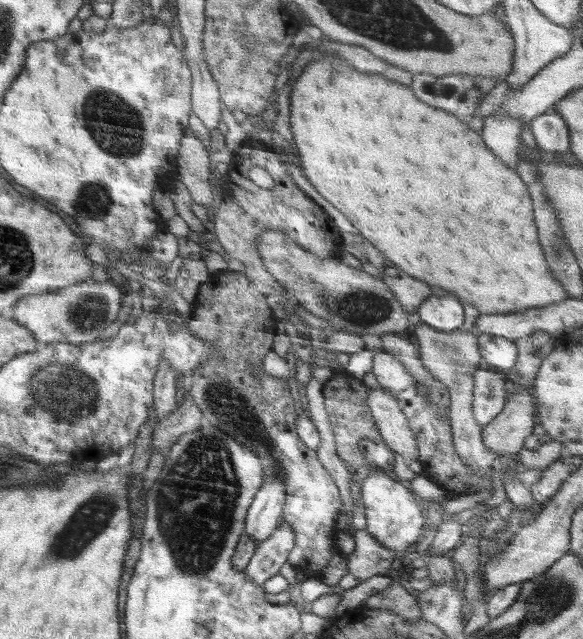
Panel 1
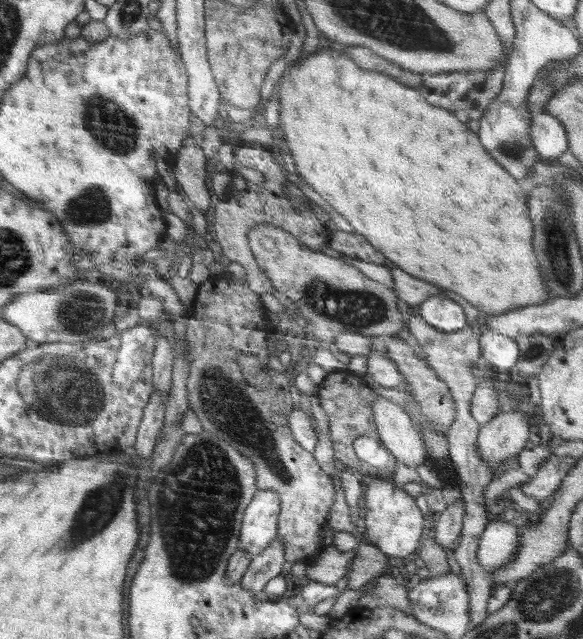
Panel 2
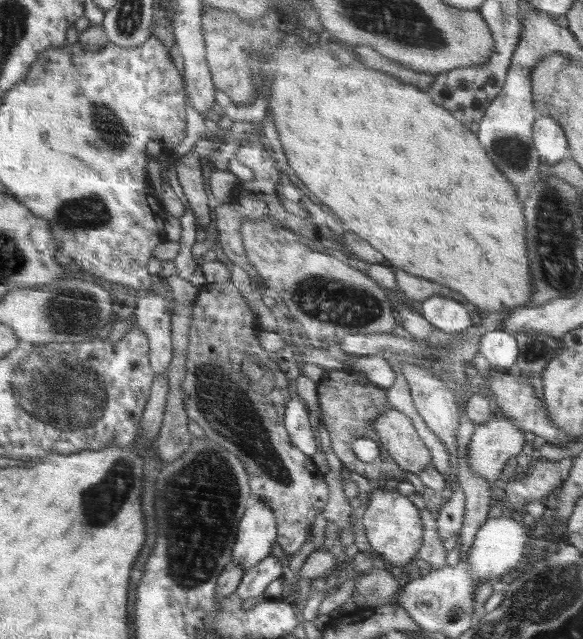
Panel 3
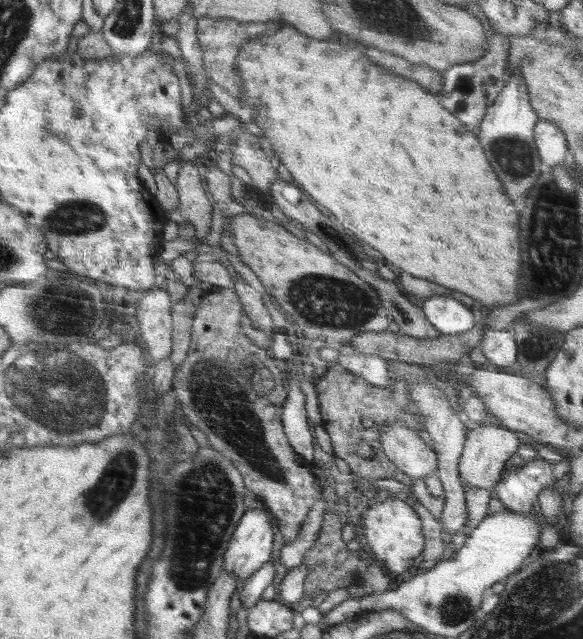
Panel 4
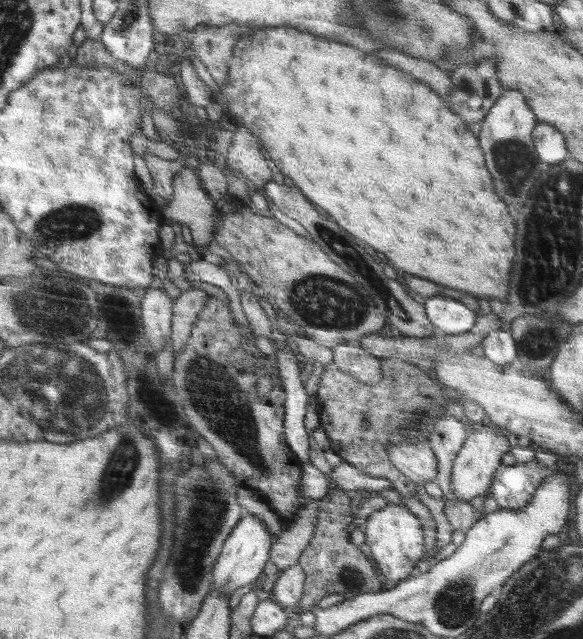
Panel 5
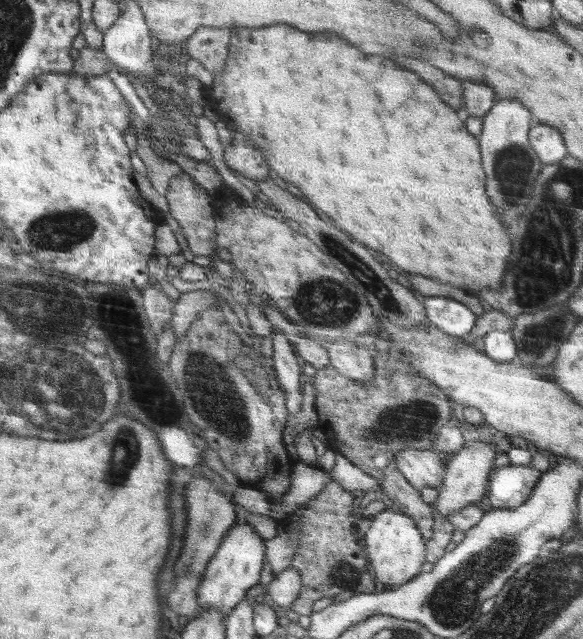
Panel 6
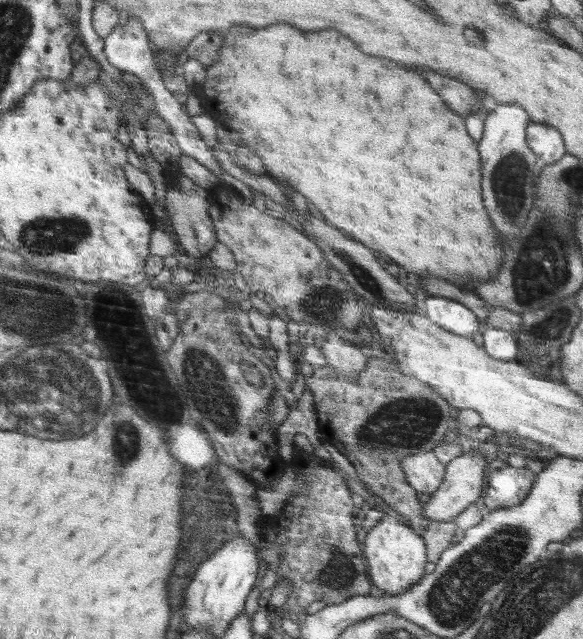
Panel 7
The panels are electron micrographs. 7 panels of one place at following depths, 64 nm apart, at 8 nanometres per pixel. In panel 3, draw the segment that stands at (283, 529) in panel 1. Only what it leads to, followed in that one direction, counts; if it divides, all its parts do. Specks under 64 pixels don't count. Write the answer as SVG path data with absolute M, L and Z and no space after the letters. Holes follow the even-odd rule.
M269 554L258 566L250 567L241 578L238 588L235 590L242 600L264 595L273 580L282 578L282 562L278 556Z

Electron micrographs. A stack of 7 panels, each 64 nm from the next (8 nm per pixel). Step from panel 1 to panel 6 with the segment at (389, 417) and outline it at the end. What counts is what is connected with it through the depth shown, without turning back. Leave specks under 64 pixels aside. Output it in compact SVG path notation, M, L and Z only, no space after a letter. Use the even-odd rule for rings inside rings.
M402 451L396 454L396 464L414 488L438 489L442 481L442 464L433 451Z

